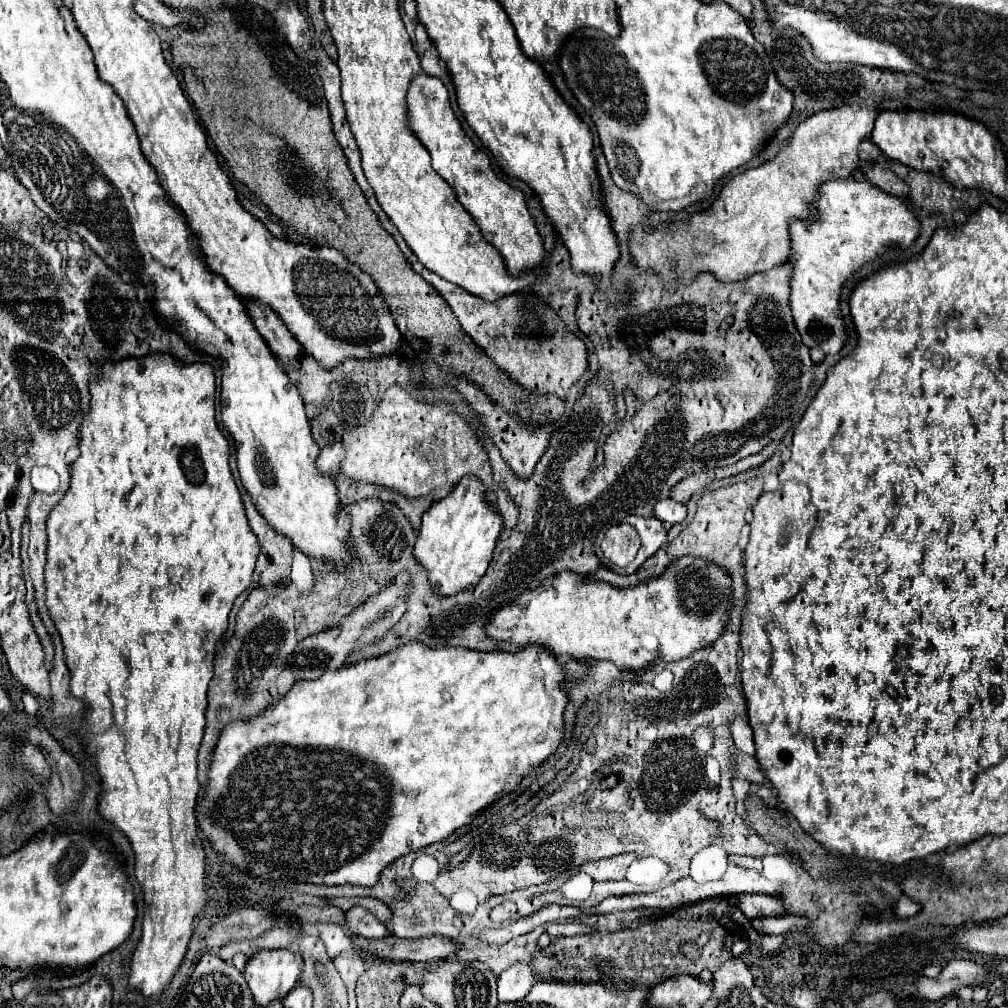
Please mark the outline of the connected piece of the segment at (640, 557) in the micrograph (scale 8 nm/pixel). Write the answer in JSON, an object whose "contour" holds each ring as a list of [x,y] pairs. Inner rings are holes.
{"contour":[[[630,515],[624,519],[626,523],[630,523],[638,535],[640,535],[640,549],[638,555],[634,557],[634,561],[628,567],[616,567],[612,563],[608,563],[606,567],[610,567],[612,571],[616,571],[618,575],[630,575],[636,573],[640,569],[640,565],[650,559],[668,539],[668,525],[662,525],[662,521],[658,521],[656,517],[638,517],[638,515]]]}

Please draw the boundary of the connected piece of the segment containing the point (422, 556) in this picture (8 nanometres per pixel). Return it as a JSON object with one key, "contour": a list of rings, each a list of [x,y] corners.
{"contour":[[[464,477],[454,491],[422,515],[422,529],[414,545],[414,559],[424,567],[430,587],[438,597],[452,597],[474,587],[486,573],[502,517],[486,503],[484,487],[474,477]]]}

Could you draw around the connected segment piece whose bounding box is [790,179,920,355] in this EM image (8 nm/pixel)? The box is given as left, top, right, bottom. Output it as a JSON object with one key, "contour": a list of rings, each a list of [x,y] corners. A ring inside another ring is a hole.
{"contour":[[[828,181],[820,187],[818,199],[818,213],[808,221],[792,221],[790,223],[790,239],[792,239],[792,257],[790,263],[794,265],[792,275],[792,295],[790,305],[794,313],[794,323],[802,335],[802,341],[808,347],[820,347],[824,353],[836,355],[848,343],[848,333],[842,321],[840,309],[840,293],[844,283],[866,263],[874,263],[878,257],[886,253],[888,247],[902,247],[908,249],[920,235],[920,221],[916,213],[898,197],[880,191],[878,187],[870,185],[868,181]]]}

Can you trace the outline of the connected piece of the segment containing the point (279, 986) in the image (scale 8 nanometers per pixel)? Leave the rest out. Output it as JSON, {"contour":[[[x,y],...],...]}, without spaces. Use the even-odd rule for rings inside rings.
{"contour":[[[264,949],[248,959],[244,977],[254,1001],[266,1007],[274,999],[282,999],[296,985],[304,967],[300,953],[288,949]]]}

